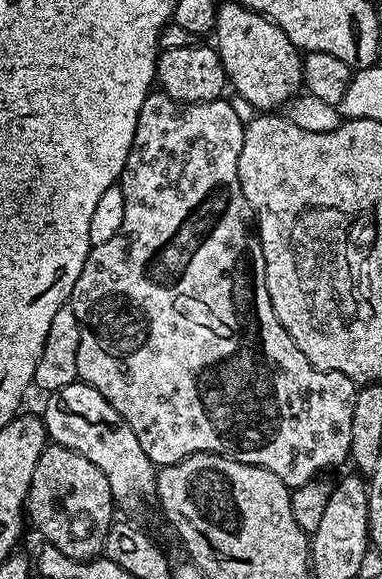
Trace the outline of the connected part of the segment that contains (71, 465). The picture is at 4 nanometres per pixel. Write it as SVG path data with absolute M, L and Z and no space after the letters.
M53 443L47 444L36 463L36 471L32 471L32 483L24 509L28 514L29 524L31 521L38 528L45 544L59 548L64 551L64 555L77 561L91 561L94 557L103 556L108 531L116 520L114 496L108 487L108 479L104 479L104 471L100 471L96 463L84 459L84 455L80 455L76 450Z

